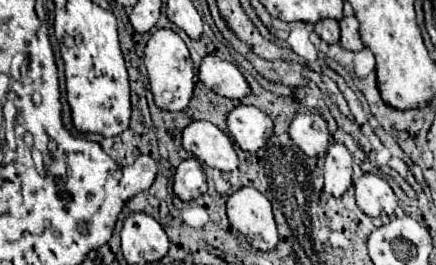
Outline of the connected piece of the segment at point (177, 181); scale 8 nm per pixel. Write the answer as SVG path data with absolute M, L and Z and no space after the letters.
M186 159L176 167L172 189L180 201L192 201L206 193L206 175L198 159Z

